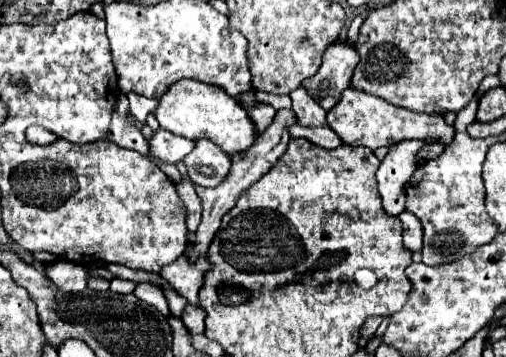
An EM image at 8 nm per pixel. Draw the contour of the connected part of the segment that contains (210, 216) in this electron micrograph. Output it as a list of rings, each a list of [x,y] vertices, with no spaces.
[[[282,109],[276,113],[274,117],[274,123],[258,137],[258,141],[254,141],[254,145],[250,149],[246,149],[246,153],[238,153],[238,157],[232,157],[232,169],[226,177],[226,181],[214,189],[206,189],[206,187],[200,187],[195,185],[196,193],[198,197],[202,199],[202,207],[204,207],[204,213],[202,213],[202,223],[198,227],[198,231],[192,235],[190,241],[194,241],[194,249],[190,249],[190,257],[198,257],[198,253],[206,253],[208,251],[208,245],[210,241],[214,239],[218,227],[220,227],[220,221],[222,217],[236,205],[236,199],[250,187],[254,185],[254,181],[258,181],[258,177],[262,177],[264,173],[270,171],[270,165],[274,165],[274,161],[278,157],[282,157],[282,153],[286,151],[286,145],[290,141],[290,135],[288,135],[288,127],[296,121],[294,117],[294,111],[290,109]]]

